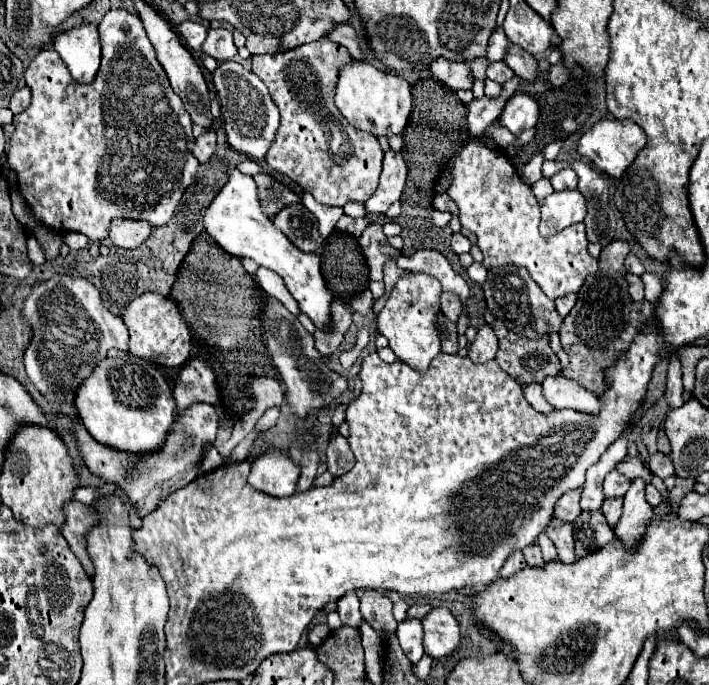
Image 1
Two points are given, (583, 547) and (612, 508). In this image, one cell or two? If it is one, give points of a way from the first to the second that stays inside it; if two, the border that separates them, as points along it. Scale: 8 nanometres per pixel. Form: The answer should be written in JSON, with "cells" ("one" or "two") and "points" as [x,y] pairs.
{"cells":"two","points":[[601,510],[604,514],[604,517],[606,518],[606,521],[608,522],[608,525],[614,530]]}

